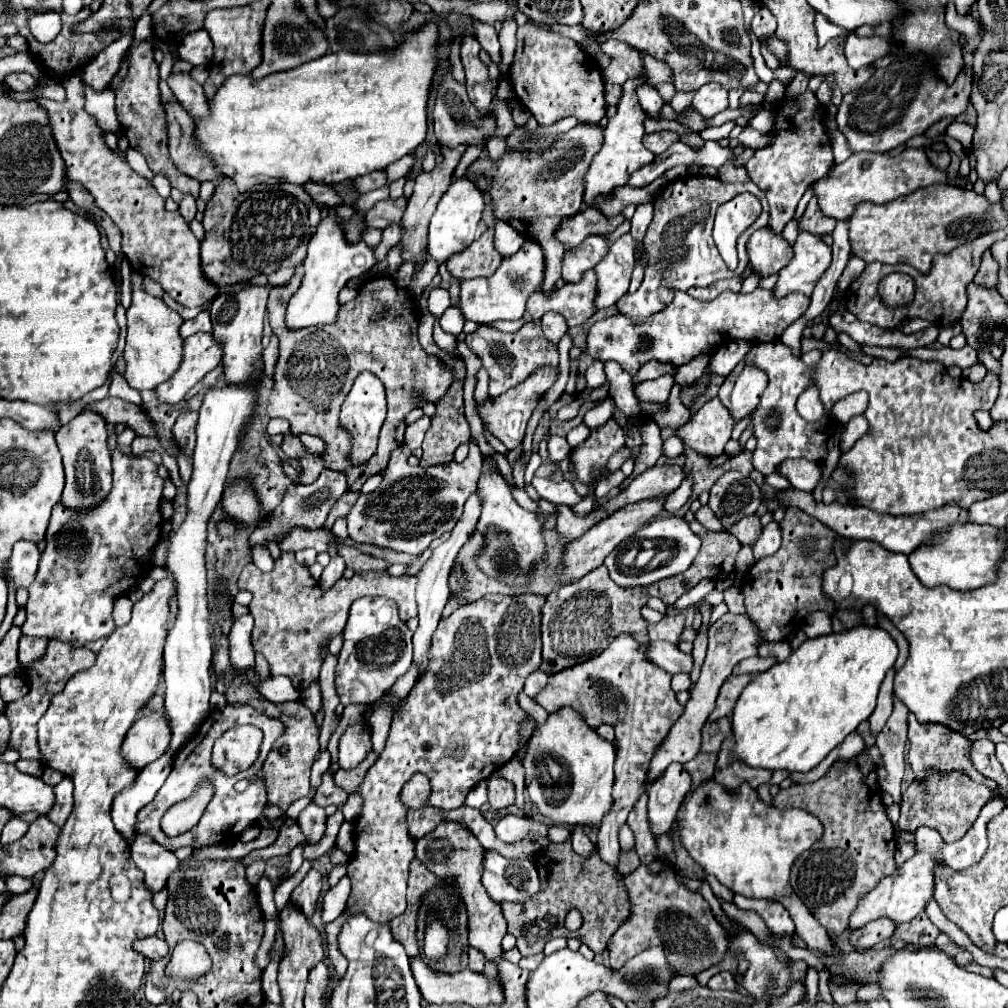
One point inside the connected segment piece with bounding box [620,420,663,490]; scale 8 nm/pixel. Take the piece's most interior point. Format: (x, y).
(652, 450)

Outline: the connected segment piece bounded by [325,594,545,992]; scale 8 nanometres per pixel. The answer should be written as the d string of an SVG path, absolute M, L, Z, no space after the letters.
M487 594L483 596L481 600L475 600L471 604L465 604L461 608L457 608L451 616L443 618L435 630L435 636L433 636L433 646L431 646L431 664L429 664L429 670L427 670L427 676L423 676L423 680L419 680L415 684L415 688L411 690L409 698L405 700L405 704L401 706L401 710L393 716L393 724L391 724L391 732L387 736L387 744L385 744L385 750L383 754L377 758L377 762L369 768L369 772L365 774L365 780L363 784L359 786L359 794L363 796L363 810L361 810L361 818L355 826L355 832L357 832L357 850L353 854L353 858L349 860L347 864L347 874L351 876L351 884L353 884L353 892L347 900L347 908L345 912L333 920L331 924L325 926L325 938L327 938L327 944L329 944L329 960L335 968L335 974L333 974L333 982L331 982L331 988L329 992L335 988L335 984L339 982L339 978L345 974L347 970L347 960L345 956L339 952L339 930L341 930L341 924L349 918L349 916L355 916L357 912L363 912L367 918L371 918L373 922L379 922L379 924L385 924L389 920L393 920L395 916L399 916L403 910L405 910L405 888L407 888L407 872L409 872L409 862L415 858L415 842L413 838L407 834L407 822L405 822L405 814L407 814L407 808L399 802L399 792L401 792L401 786L411 778L411 774L415 772L423 772L429 780L431 780L431 798L429 798L429 806L435 806L435 808L441 808L441 810L453 810L453 808L459 808L463 806L463 800L465 800L465 794L481 780L487 780L493 772L497 772L503 764L507 764L517 748L519 748L519 724L523 720L529 718L529 714L519 706L519 694L523 692L523 684L525 684L525 678L539 670L539 664L541 664L541 608L545 604L545 596L535 596L535 594L519 594L519 596L503 596L503 594Z

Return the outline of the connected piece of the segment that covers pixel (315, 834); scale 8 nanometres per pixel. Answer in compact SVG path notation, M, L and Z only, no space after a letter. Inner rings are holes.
M309 804L297 818L299 828L303 830L309 844L317 844L325 836L325 820L327 814L317 804Z

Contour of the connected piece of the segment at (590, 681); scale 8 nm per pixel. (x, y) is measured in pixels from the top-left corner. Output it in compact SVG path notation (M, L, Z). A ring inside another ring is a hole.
M619 634L609 644L605 652L593 656L591 660L557 672L549 678L547 688L535 698L549 714L561 708L573 708L583 720L597 728L599 724L613 724L615 728L615 748L617 748L617 766L615 766L615 808L603 820L603 828L597 834L597 852L605 864L617 872L619 864L619 828L627 822L627 814L639 800L639 796L649 786L647 770L649 762L655 756L659 744L667 738L667 732L683 714L683 706L677 702L675 692L671 690L671 674L663 672L657 664L647 658L647 644L639 644L629 634ZM607 686L615 694L615 702L603 704L601 688Z

